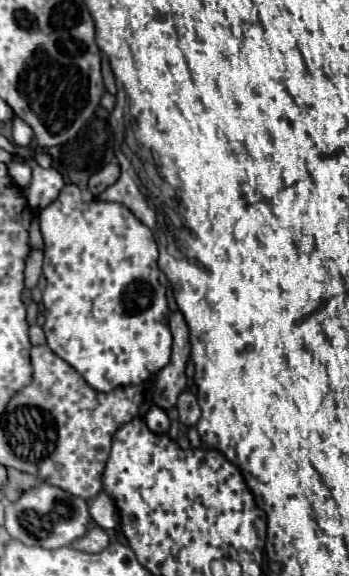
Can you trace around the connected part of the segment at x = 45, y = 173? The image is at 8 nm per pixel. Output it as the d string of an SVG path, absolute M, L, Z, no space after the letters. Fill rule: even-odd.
M38 164L32 166L32 182L28 188L28 204L34 210L46 208L54 198L58 197L65 182L56 168L42 168Z

